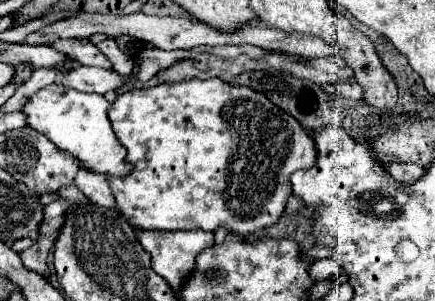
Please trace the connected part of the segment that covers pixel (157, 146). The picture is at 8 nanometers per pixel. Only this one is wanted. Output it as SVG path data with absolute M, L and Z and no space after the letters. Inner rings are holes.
M192 78L192 80L184 80L184 82L164 82L164 84L154 86L154 88L128 90L128 92L120 94L116 98L116 102L108 108L108 118L112 122L116 138L128 150L126 162L134 164L134 170L132 170L130 176L126 176L126 178L108 178L108 184L110 184L112 194L116 198L118 212L128 222L132 222L134 228L142 228L142 230L194 230L194 228L200 228L200 230L214 232L218 226L226 226L230 232L236 232L240 236L248 236L254 230L268 228L274 222L278 222L278 218L284 212L286 200L292 194L292 190L290 190L290 174L296 172L296 170L302 170L302 168L310 168L316 162L314 140L298 124L296 118L292 118L288 112L284 112L276 104L272 104L264 94L254 92L254 90L250 90L246 86L232 86L228 82L222 82L220 78L208 78L208 80Z

